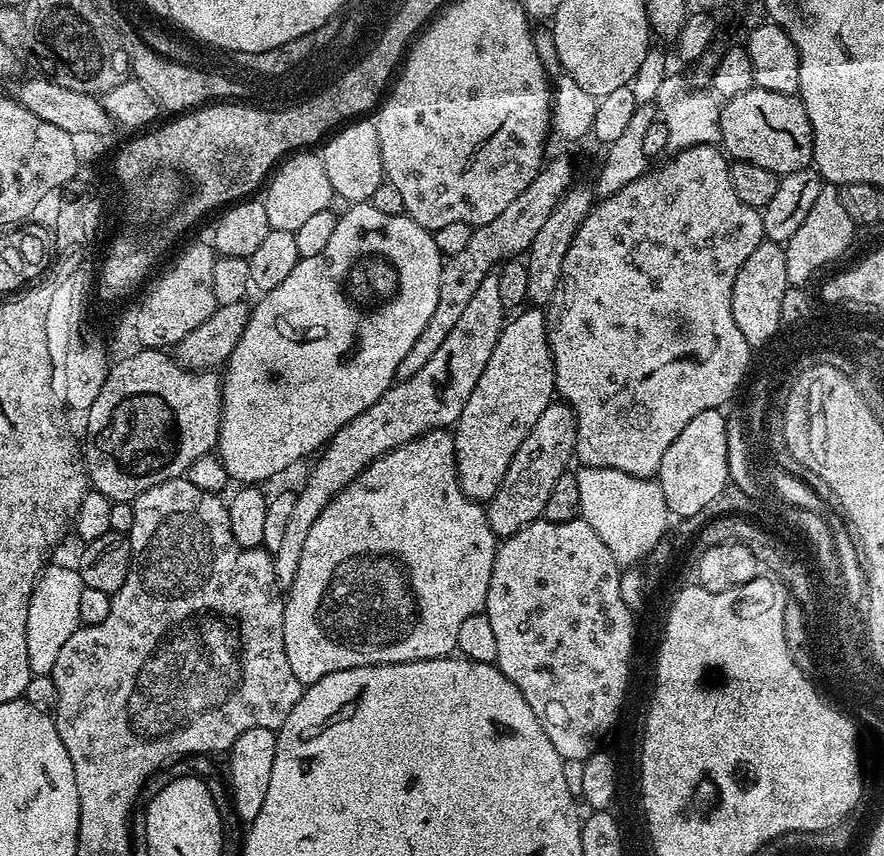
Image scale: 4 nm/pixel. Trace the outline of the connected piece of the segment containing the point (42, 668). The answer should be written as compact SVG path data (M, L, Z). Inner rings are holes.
M49 563L36 579L26 622L26 642L30 666L37 677L47 677L52 673L62 646L66 646L70 634L81 627L78 598L82 598L84 588L79 571L75 567L67 568L64 564Z

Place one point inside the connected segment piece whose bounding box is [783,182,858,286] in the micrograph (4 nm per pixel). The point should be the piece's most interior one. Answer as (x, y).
(827, 232)

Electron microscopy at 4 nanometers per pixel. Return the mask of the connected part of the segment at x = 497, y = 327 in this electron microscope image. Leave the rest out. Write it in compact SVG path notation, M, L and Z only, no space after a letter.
M493 270L474 290L474 297L462 310L457 325L446 334L445 341L426 365L410 378L393 383L374 405L335 432L316 458L318 460L309 472L304 488L297 491L285 537L273 553L276 581L280 587L292 586L310 528L342 489L386 453L416 440L422 433L441 431L455 425L490 360L505 323L506 309L499 295L498 272Z

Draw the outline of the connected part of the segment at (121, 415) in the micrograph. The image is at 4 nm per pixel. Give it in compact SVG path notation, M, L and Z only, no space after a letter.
M140 348L129 356L124 356L120 361L113 363L108 369L106 382L102 382L102 390L98 398L94 398L94 406L86 414L88 420L88 441L83 441L82 455L84 457L84 471L88 474L88 483L95 491L100 492L106 499L116 503L134 501L141 496L150 486L158 486L167 480L179 480L188 471L188 467L198 458L209 455L217 447L220 438L220 411L222 410L222 380L215 371L195 372L193 368L183 368L179 360L173 358L167 351L158 348Z

